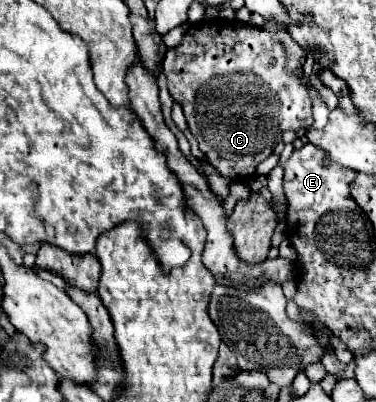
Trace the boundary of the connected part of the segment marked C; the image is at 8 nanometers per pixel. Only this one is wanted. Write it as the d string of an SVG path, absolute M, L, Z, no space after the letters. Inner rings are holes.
M211 19L211 21L199 21L199 23L193 23L189 25L189 29L185 31L181 43L175 47L175 49L167 49L165 53L165 59L163 59L163 67L165 67L165 75L167 75L167 81L169 81L169 93L171 97L181 103L183 107L183 113L185 113L185 119L187 119L187 125L189 125L189 131L193 133L193 137L199 141L199 149L207 155L209 163L229 181L245 181L247 177L253 177L255 175L255 169L257 165L267 159L271 153L273 153L273 147L281 141L281 133L287 131L287 129L305 129L305 127L311 127L313 125L313 115L311 115L311 97L307 93L307 89L303 87L301 79L295 77L295 75L289 75L285 71L285 63L287 63L287 57L285 57L285 51L283 47L273 39L273 33L267 33L259 27L253 27L249 23L229 23L227 19Z

